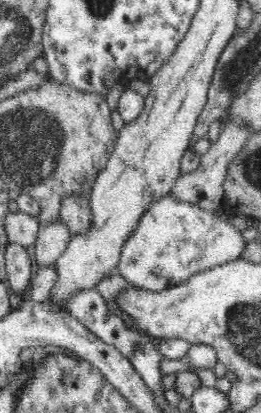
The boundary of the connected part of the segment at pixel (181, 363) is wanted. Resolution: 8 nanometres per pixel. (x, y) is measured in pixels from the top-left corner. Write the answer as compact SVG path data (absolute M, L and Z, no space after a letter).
M194 344L186 352L186 355L179 360L159 360L159 370L161 373L173 374L173 372L193 371L193 368L214 368L217 364L218 356L215 349L207 344Z

